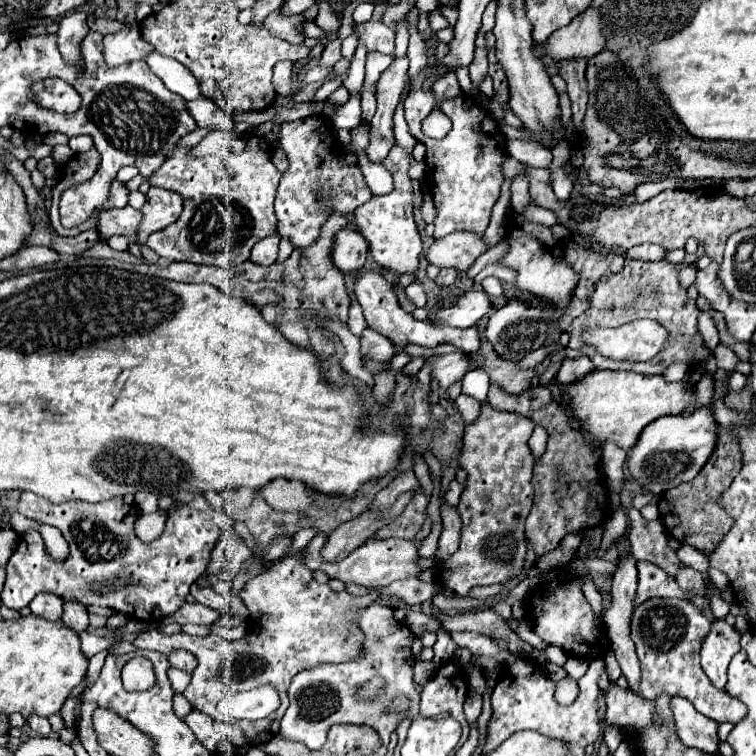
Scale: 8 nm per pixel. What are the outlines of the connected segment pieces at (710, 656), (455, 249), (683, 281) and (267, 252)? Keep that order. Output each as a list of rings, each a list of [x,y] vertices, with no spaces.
[[[716,619],[700,651],[702,669],[716,689],[722,691],[726,687],[726,669],[732,655],[736,655],[738,651],[740,651],[738,631],[724,619]]]
[[[456,231],[446,235],[428,249],[426,259],[436,267],[454,267],[458,271],[468,271],[472,263],[486,253],[488,245],[482,235],[472,231]]]
[[[682,263],[680,269],[678,269],[678,281],[680,281],[680,287],[688,289],[692,285],[696,278],[697,269],[692,267],[692,265],[686,265]]]
[[[270,235],[270,237],[264,237],[260,239],[254,247],[252,247],[252,253],[250,253],[250,261],[252,263],[258,263],[258,265],[272,265],[278,257],[278,241],[280,241],[280,235]]]

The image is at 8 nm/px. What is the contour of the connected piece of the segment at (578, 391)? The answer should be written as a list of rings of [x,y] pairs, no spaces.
[[[594,371],[584,381],[568,387],[570,413],[582,423],[582,429],[600,441],[614,441],[630,451],[646,425],[662,415],[678,415],[688,405],[696,403],[696,391],[692,385],[678,381],[666,383],[662,377],[650,377],[624,371]]]

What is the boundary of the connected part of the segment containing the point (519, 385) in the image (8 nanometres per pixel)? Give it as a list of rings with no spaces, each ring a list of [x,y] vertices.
[[[490,315],[484,316],[478,321],[476,327],[478,327],[478,335],[482,339],[482,347],[480,351],[486,355],[486,363],[484,363],[484,369],[486,373],[490,375],[490,381],[500,385],[504,391],[508,393],[514,393],[514,395],[520,395],[522,391],[526,391],[530,387],[530,381],[532,377],[536,375],[534,369],[522,369],[518,367],[516,361],[508,361],[508,359],[502,359],[490,345],[490,341],[486,339],[484,331],[486,331],[486,325],[488,323]]]

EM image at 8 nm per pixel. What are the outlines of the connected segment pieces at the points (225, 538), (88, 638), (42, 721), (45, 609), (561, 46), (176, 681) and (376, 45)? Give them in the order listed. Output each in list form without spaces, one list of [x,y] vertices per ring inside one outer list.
[[[230,529],[222,533],[222,539],[216,543],[212,551],[212,559],[206,575],[202,575],[196,583],[198,587],[212,587],[218,581],[234,581],[240,573],[244,561],[252,555],[246,543]]]
[[[82,631],[82,651],[86,653],[86,657],[92,657],[92,655],[104,651],[116,639],[118,637],[98,637],[98,635],[90,635],[88,631]]]
[[[32,713],[32,715],[28,717],[28,725],[30,725],[30,729],[32,729],[34,733],[40,733],[42,737],[48,737],[48,735],[52,733],[52,729],[50,729],[50,721],[48,721],[46,717],[36,715],[36,713]]]
[[[38,593],[30,601],[30,611],[44,619],[60,619],[62,615],[62,599],[54,593]]]
[[[586,9],[570,25],[554,31],[546,41],[546,51],[550,57],[574,59],[574,57],[594,57],[606,45],[606,35],[602,27],[602,11]]]
[[[174,667],[168,669],[167,675],[172,687],[174,687],[174,693],[176,691],[184,691],[184,687],[190,683],[190,677],[192,677],[192,675],[188,675],[188,673],[180,671],[180,669],[174,669]]]
[[[366,21],[356,25],[356,29],[358,35],[364,39],[368,51],[378,51],[394,57],[394,31],[390,27],[386,27],[384,23]]]

